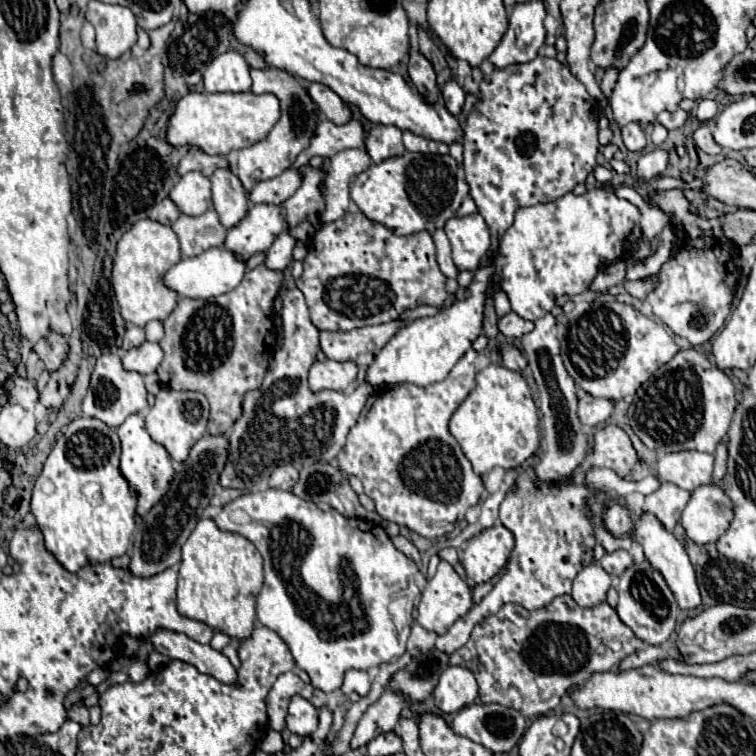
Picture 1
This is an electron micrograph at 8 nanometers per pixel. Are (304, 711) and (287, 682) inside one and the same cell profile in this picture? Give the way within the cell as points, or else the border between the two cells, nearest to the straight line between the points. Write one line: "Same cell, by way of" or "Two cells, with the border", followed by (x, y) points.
Two cells, with the border (285, 728), (286, 715), (288, 712), (288, 707), (291, 698), (295, 694), (298, 694), (310, 700)

